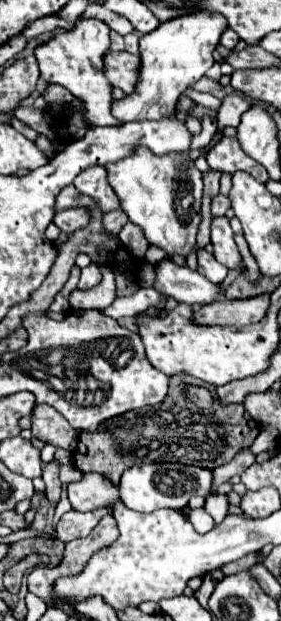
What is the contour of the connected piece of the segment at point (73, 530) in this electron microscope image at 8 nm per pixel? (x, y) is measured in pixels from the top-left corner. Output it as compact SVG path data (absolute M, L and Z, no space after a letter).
M70 510L68 514L59 520L59 526L55 526L55 538L61 542L71 542L75 538L87 536L97 522L107 514L107 510L95 510L95 512L77 512Z

